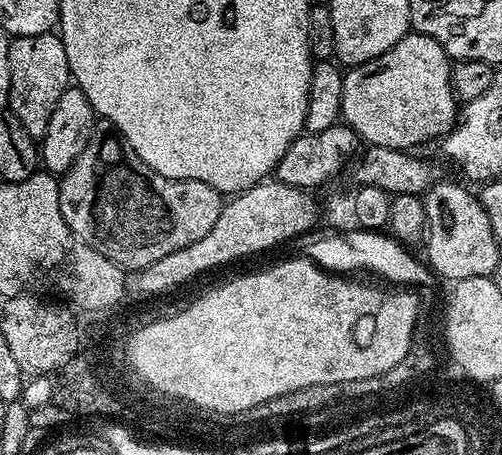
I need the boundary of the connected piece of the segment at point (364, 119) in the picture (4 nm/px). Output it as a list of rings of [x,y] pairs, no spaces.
[[[411,32],[384,56],[376,56],[376,60],[365,62],[362,66],[351,66],[343,73],[344,100],[342,101],[341,121],[354,131],[359,139],[370,146],[380,148],[413,151],[425,142],[441,140],[454,129],[460,117],[460,103],[454,97],[454,89],[450,83],[452,60],[444,52],[444,48],[432,36],[424,36]]]

